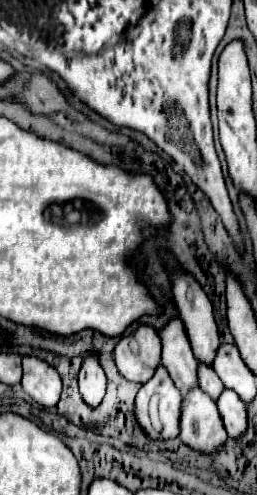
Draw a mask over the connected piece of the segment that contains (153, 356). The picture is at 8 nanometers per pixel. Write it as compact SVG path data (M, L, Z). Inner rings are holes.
M141 325L135 333L117 343L113 359L127 381L143 385L161 365L161 339L153 327Z

